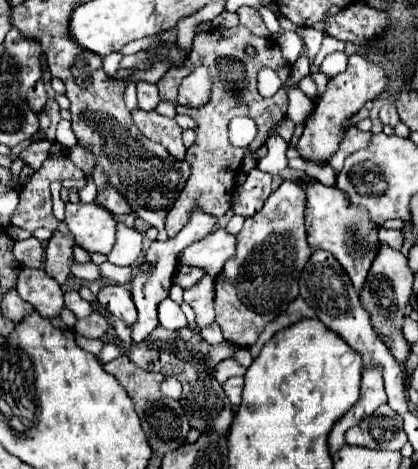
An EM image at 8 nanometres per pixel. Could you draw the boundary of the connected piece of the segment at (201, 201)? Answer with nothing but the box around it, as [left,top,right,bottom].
[158,26,290,236]

